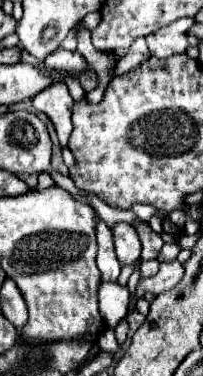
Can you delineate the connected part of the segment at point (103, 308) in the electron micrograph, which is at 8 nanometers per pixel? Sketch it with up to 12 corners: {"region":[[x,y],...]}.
{"region":[[100,284],[100,314],[110,328],[128,316],[128,288]]}

